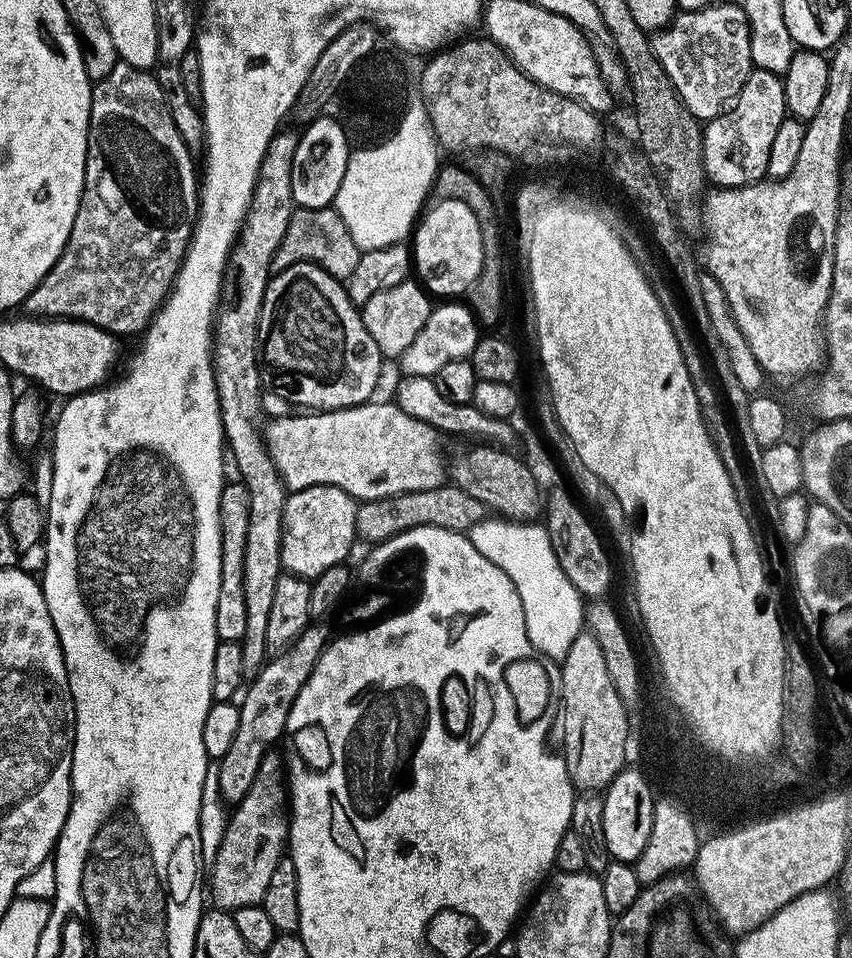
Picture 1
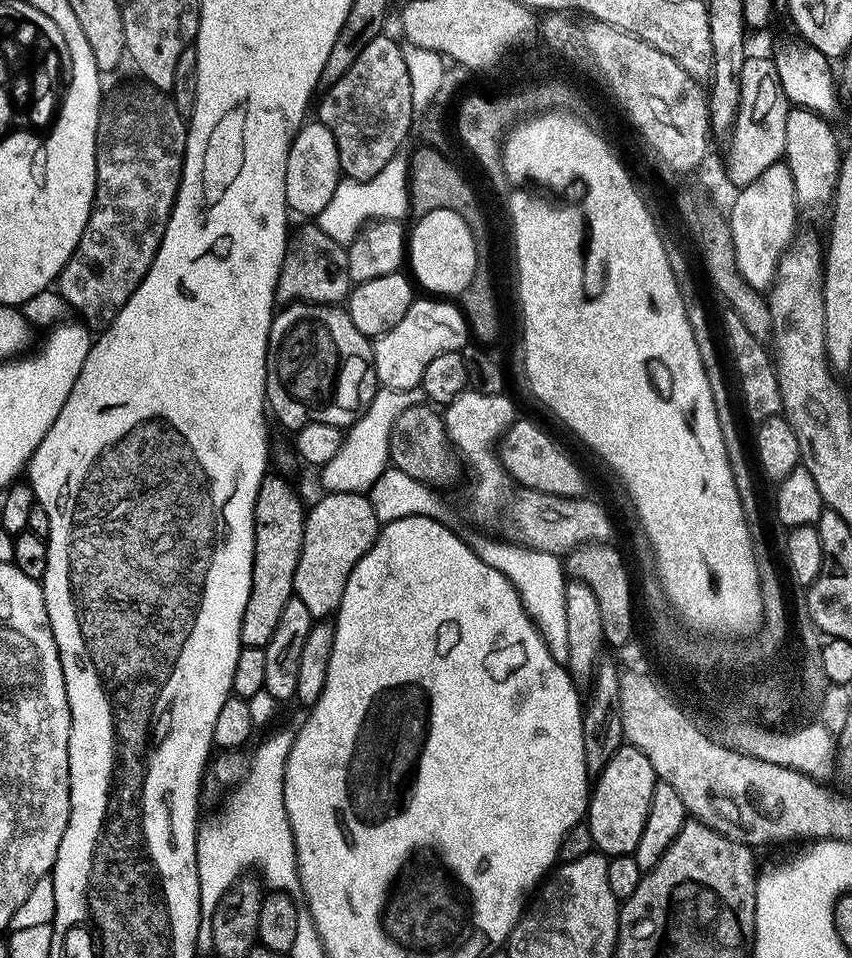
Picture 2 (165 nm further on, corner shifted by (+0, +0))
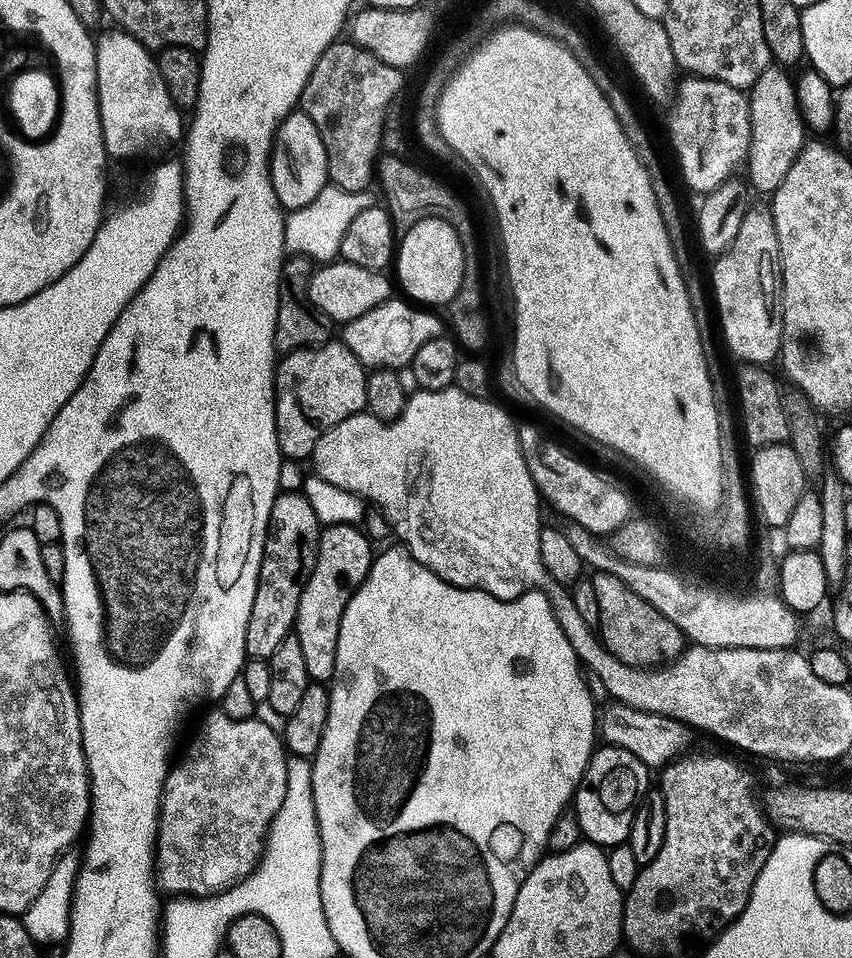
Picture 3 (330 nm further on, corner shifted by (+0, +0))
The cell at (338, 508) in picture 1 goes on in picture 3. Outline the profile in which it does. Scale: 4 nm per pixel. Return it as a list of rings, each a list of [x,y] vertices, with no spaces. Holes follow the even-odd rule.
[[[330,524],[321,531],[318,562],[314,562],[312,573],[303,584],[294,629],[294,635],[302,645],[309,681],[331,681],[338,654],[338,630],[342,626],[342,614],[370,570],[374,559],[372,546],[373,541],[363,527],[355,524]]]

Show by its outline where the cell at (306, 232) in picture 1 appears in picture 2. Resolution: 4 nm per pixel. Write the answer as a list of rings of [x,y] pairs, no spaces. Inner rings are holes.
[[[304,222],[297,232],[295,229],[288,252],[284,255],[284,265],[280,267],[280,277],[276,283],[277,301],[339,305],[347,301],[352,287],[345,245],[334,242],[334,238],[323,232],[316,222]]]

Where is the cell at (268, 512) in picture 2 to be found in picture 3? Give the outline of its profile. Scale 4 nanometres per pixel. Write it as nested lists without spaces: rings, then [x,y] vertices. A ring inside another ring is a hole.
[[[301,491],[277,493],[271,518],[268,520],[267,538],[264,540],[263,560],[259,566],[259,582],[254,594],[254,606],[250,606],[250,622],[246,622],[245,653],[254,660],[267,660],[278,650],[278,646],[295,629],[298,614],[298,598],[303,584],[312,573],[314,562],[318,562],[318,542],[322,525],[306,495]]]

